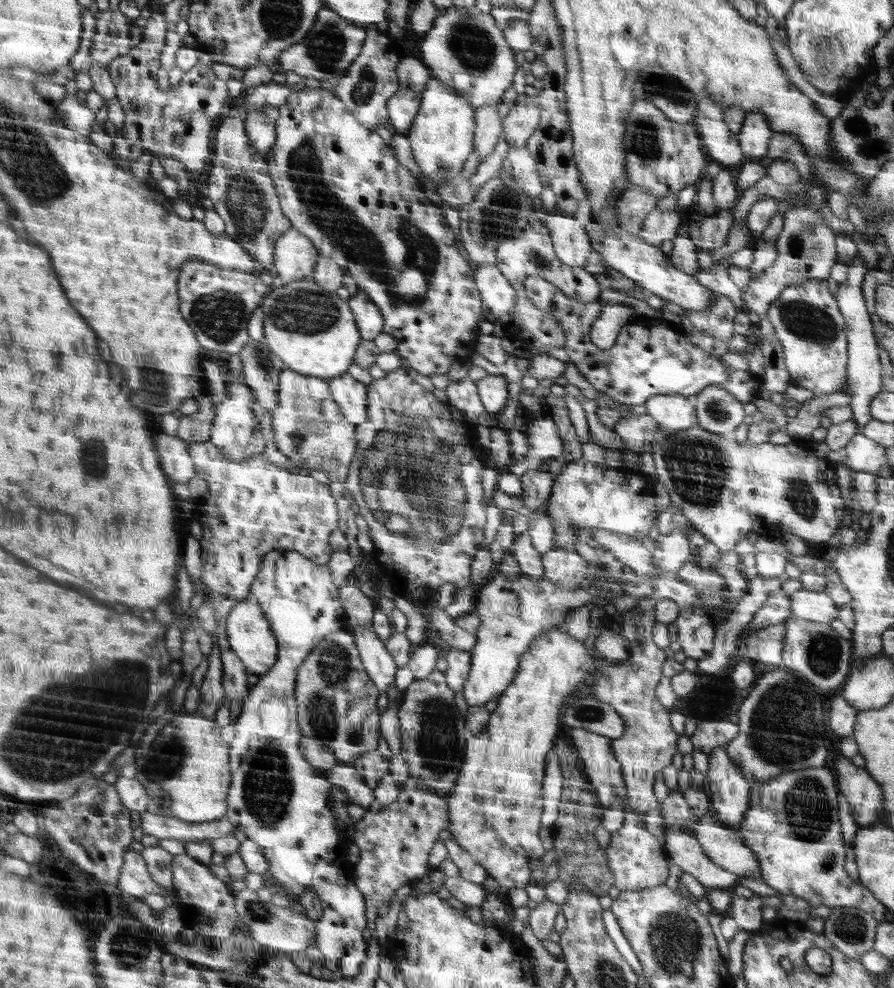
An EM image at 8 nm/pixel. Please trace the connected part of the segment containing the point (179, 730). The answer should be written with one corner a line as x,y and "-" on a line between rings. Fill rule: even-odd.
200,712
184,714
182,722
176,718
158,732
152,748
136,760
135,779
144,786
149,796
147,811
201,823
222,819
228,811
231,766
228,744
222,742
220,725
208,720

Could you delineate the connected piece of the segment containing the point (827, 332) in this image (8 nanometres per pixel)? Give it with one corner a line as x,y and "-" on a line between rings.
811,279
798,286
788,285
767,312
783,346
783,361
792,384
811,390
814,397
833,394
845,386
845,375
848,374
845,318
838,312
838,307
828,292
828,280

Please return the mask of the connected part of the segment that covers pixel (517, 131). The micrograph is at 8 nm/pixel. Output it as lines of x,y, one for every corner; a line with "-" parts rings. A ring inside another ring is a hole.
519,94
509,112
503,118
503,132
508,146
526,147
530,136
539,125
539,112
535,99

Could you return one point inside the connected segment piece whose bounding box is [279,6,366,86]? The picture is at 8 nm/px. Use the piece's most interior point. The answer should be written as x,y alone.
330,46

